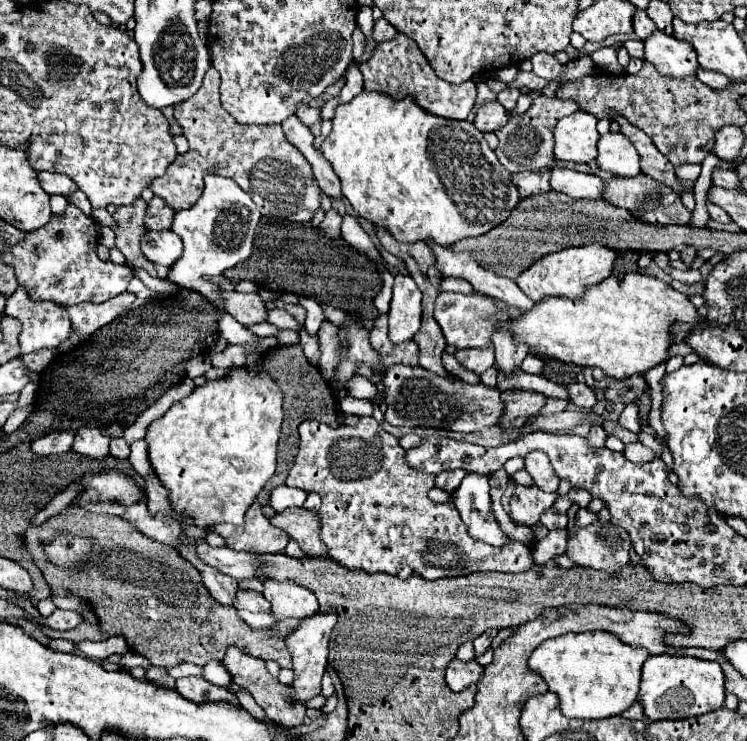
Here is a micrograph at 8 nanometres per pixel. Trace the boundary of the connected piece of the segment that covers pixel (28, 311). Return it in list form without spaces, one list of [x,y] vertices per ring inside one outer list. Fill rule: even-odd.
[[[19,287],[11,297],[7,297],[5,305],[5,315],[21,321],[21,333],[19,333],[19,343],[21,343],[21,353],[31,353],[39,349],[55,349],[59,343],[63,343],[71,335],[71,321],[67,315],[65,307],[59,307],[57,303],[43,301],[43,303],[31,303],[27,299],[27,293],[23,287]]]

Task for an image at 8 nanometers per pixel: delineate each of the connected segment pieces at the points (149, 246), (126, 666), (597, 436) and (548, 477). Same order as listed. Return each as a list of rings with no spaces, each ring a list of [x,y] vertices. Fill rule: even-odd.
[[[147,231],[141,237],[141,251],[151,263],[171,267],[179,259],[183,243],[173,231]]]
[[[129,651],[122,656],[119,662],[119,666],[121,669],[129,671],[131,668],[136,666],[148,668],[152,665],[146,657],[143,657],[143,655],[135,653],[133,651]]]
[[[593,425],[593,427],[591,427],[591,433],[589,433],[589,437],[587,437],[587,445],[589,445],[591,449],[603,449],[603,447],[605,447],[605,439],[607,439],[605,429],[603,429],[601,425]]]
[[[531,451],[525,457],[525,469],[535,479],[535,485],[547,493],[555,493],[559,487],[559,477],[551,467],[551,461],[543,451]]]

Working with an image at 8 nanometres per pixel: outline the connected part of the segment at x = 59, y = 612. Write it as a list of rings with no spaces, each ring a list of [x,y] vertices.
[[[55,609],[49,617],[37,617],[33,619],[39,625],[45,625],[49,629],[57,629],[57,631],[71,631],[75,627],[79,627],[83,623],[83,617],[75,611],[63,611],[63,609]]]

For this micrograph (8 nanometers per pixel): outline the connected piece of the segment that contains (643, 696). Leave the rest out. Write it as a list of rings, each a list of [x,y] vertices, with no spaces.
[[[651,655],[643,665],[639,703],[649,721],[687,719],[719,709],[725,703],[725,681],[717,661],[703,661],[683,655]]]

